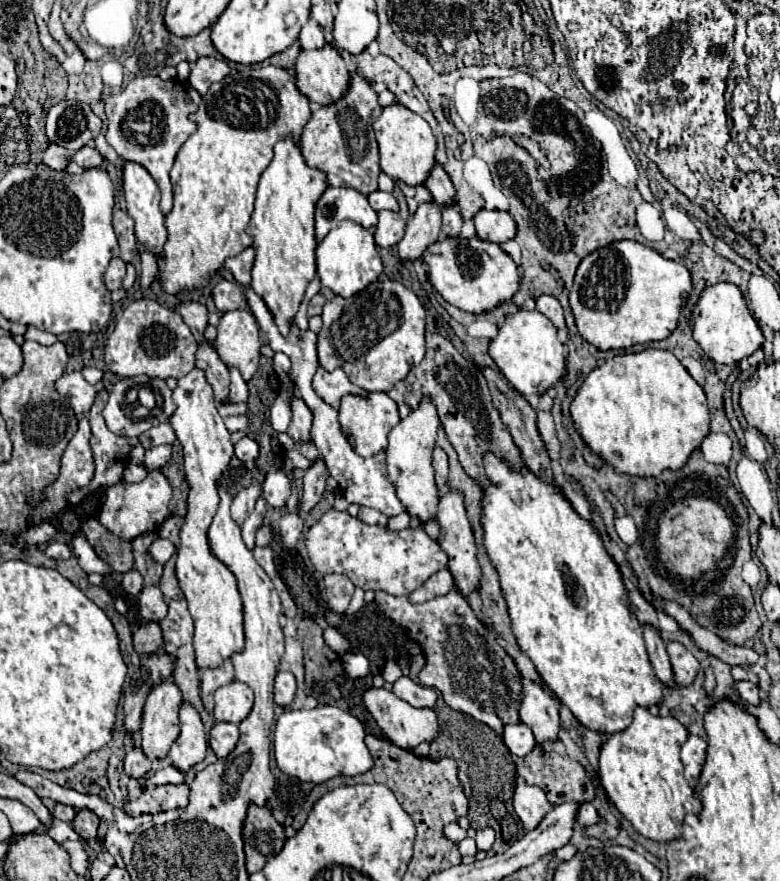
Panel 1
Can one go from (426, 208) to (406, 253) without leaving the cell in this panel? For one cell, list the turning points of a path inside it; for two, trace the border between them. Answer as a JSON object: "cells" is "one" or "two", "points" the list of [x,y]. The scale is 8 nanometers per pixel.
{"cells":"one","points":[[408,239]]}

